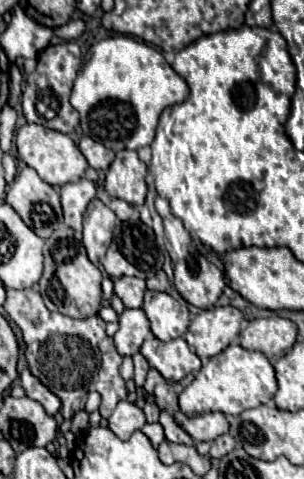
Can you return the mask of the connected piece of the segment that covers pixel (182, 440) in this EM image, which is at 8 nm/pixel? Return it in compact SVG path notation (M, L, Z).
M166 410L160 412L160 424L162 424L164 434L166 434L166 438L168 438L170 442L178 442L178 444L194 444L194 440L190 438L190 434L188 434L182 426L178 426L178 424L174 422L174 418L172 418L170 412L166 412Z

